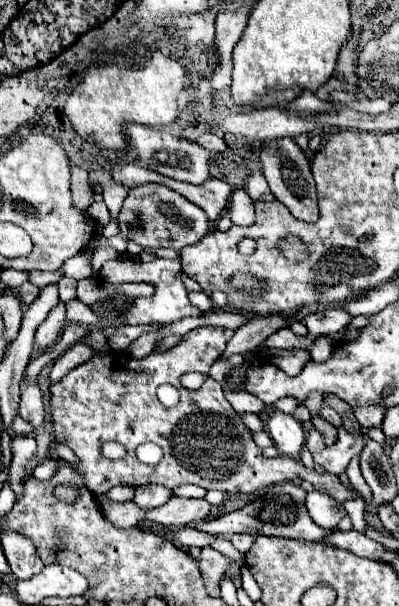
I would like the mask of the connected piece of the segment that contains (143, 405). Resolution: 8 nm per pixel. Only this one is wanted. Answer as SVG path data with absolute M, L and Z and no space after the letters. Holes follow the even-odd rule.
M201 326L195 328L191 332L187 332L185 336L181 336L179 344L175 344L171 350L153 350L149 356L135 360L133 356L129 356L127 352L109 352L105 356L95 354L91 360L87 360L85 364L73 368L67 376L63 376L59 382L51 384L51 420L53 420L53 434L55 434L55 442L69 446L77 456L79 456L79 466L77 472L85 478L87 488L99 496L105 494L107 490L111 490L113 486L145 486L145 484L161 484L169 490L183 486L183 484L197 484L205 490L221 490L221 492L237 492L237 494L251 494L257 492L265 486L271 484L281 484L281 482L289 482L289 480L309 480L315 488L323 488L329 492L329 496L333 496L337 502L347 502L353 500L357 496L357 492L353 488L347 488L341 484L337 474L319 474L315 470L305 468L303 462L297 462L295 458L289 456L277 456L277 458L265 458L261 448L253 442L253 434L249 428L245 428L241 416L231 408L231 404L227 402L227 398L223 396L221 384L215 382L213 378L207 376L207 380L203 382L203 386L199 390L187 390L181 386L179 378L185 372L201 372L201 374L209 374L211 364L221 356L221 352L225 352L225 334L223 328L217 326ZM161 384L173 384L179 394L181 400L177 406L173 408L165 408L159 400L157 400L157 388ZM107 440L115 440L121 442L127 448L127 456L123 460L107 460L101 456L101 444ZM143 442L153 442L157 446L161 446L163 450L163 460L157 466L149 466L149 464L141 464L135 456L135 450L139 444Z

